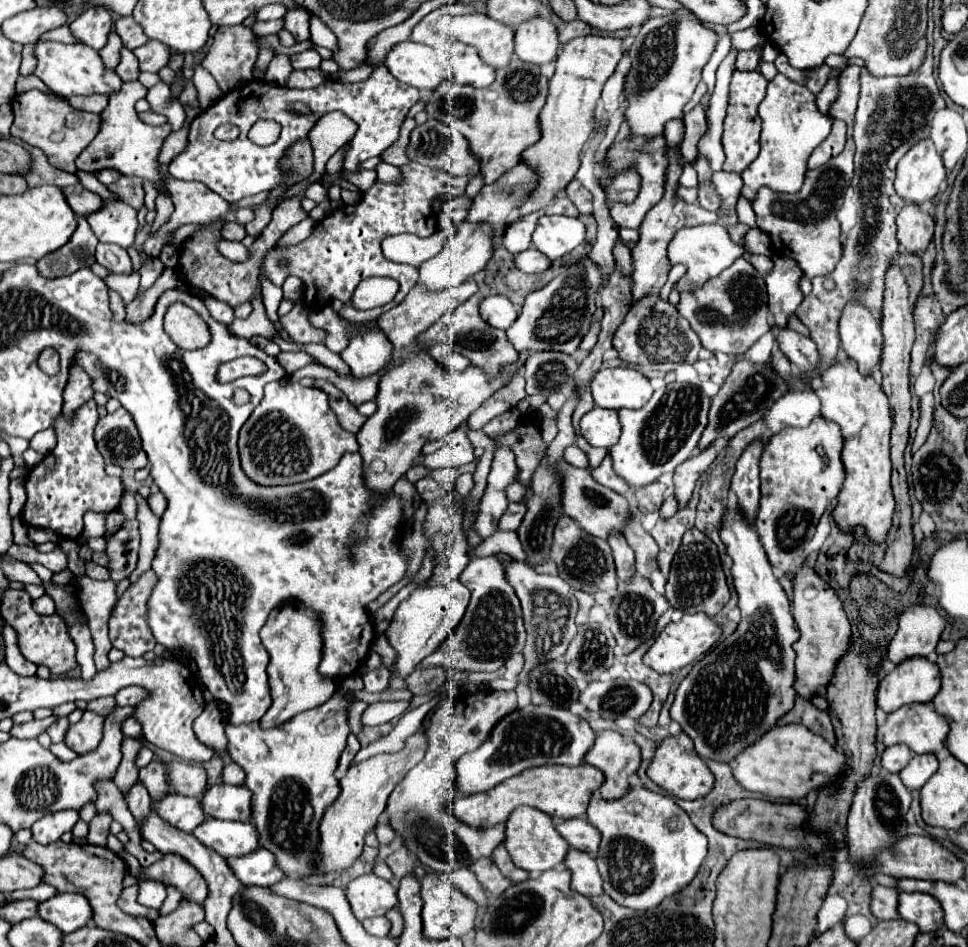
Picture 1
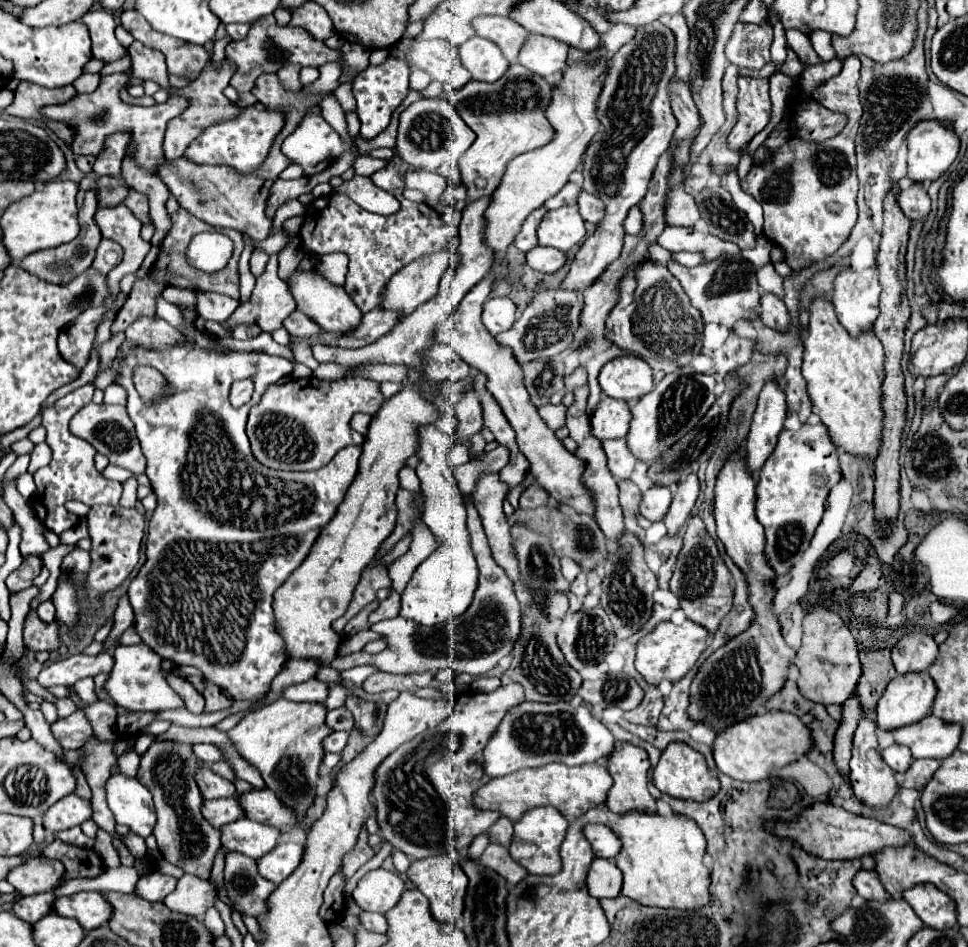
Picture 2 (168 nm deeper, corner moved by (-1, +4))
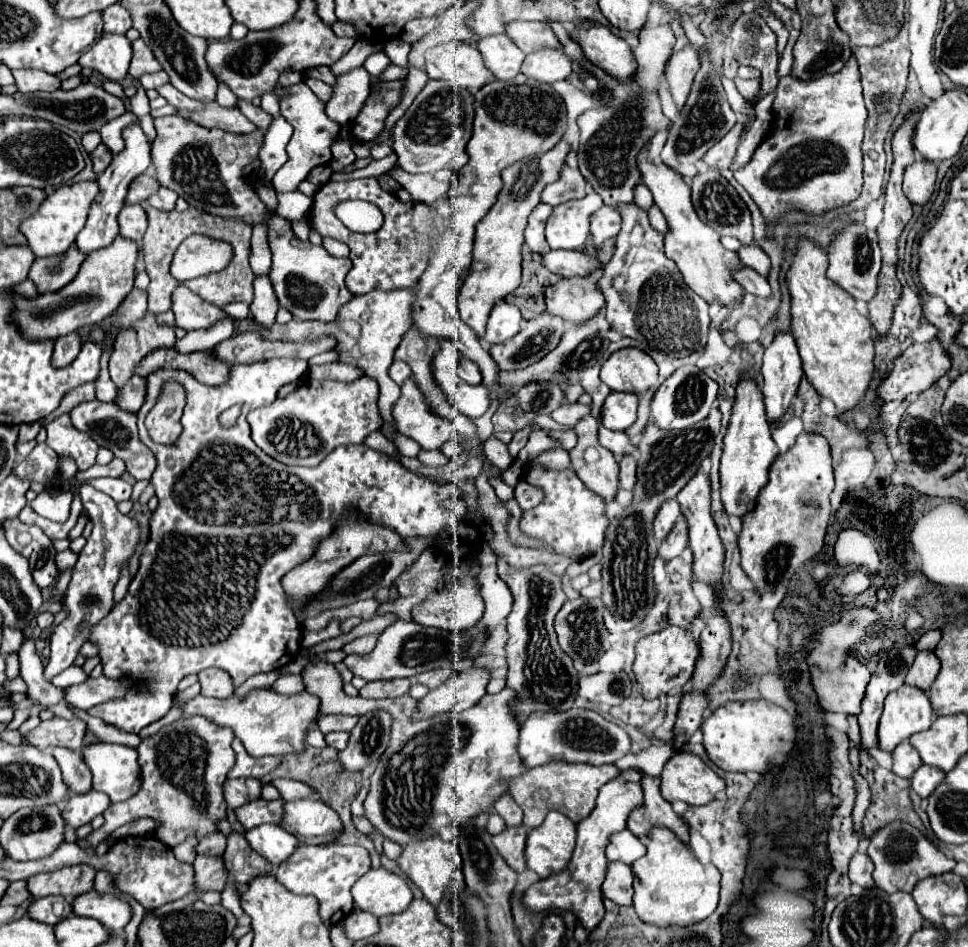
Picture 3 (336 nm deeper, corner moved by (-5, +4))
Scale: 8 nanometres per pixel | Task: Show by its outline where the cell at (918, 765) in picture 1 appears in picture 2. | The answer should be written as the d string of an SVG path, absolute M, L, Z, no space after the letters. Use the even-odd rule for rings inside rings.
M926 758L926 760L914 760L910 764L910 768L906 770L906 780L904 780L904 788L914 788L914 790L922 790L928 780L932 778L932 774L940 768L938 760Z

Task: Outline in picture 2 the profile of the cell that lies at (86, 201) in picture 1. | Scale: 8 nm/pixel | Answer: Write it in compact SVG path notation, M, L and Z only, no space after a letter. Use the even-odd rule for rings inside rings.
M100 176L98 178L98 206L118 206L128 196L130 188L118 176Z

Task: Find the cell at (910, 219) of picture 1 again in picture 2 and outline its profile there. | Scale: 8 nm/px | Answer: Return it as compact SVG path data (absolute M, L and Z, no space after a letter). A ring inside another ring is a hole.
M912 182L910 188L900 192L900 208L910 220L922 220L930 212L930 196L922 182Z

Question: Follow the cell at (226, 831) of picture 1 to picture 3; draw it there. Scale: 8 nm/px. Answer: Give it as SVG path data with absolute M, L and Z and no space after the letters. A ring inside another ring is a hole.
M264 824L250 828L244 832L244 836L250 848L260 856L264 856L272 866L282 864L292 854L292 850L296 850L298 844L298 838L282 830L282 826L278 824Z

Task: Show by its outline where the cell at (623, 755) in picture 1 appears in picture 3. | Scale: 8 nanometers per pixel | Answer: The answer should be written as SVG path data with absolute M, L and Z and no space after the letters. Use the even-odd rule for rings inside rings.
M640 772L640 774L642 774L640 786L644 792L644 804L630 812L626 828L634 836L644 838L652 826L662 824L662 826L670 828L682 842L688 842L688 828L684 826L682 818L672 810L670 802L666 802L660 796L660 778L650 776L646 772Z

